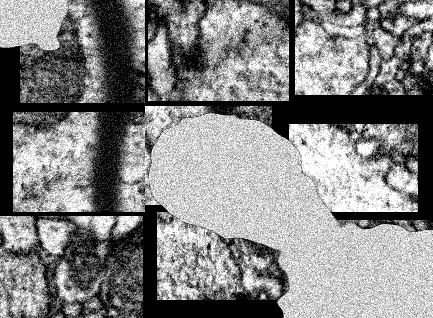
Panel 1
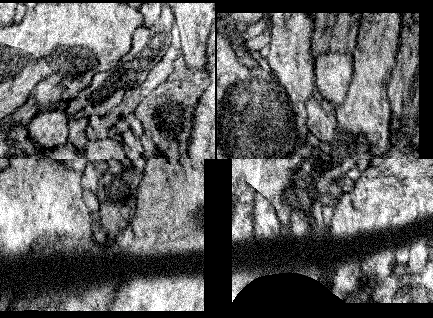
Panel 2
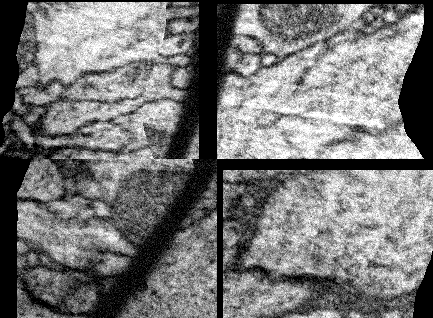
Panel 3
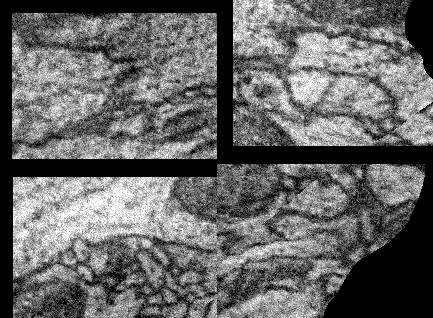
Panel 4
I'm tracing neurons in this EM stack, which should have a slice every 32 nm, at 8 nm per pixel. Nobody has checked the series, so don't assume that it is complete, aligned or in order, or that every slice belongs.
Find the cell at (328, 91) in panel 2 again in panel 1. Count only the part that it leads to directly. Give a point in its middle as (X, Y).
(54, 233)

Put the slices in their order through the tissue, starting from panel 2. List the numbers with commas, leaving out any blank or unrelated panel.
2, 4, 3, 1

